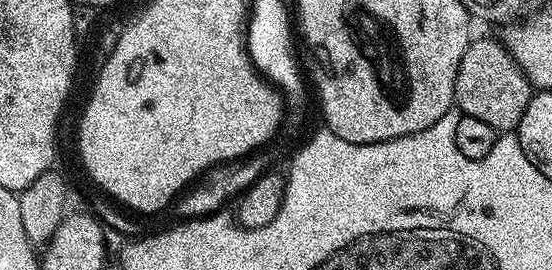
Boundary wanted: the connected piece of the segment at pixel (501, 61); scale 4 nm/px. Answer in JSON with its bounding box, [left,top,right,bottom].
[454,38,534,133]

